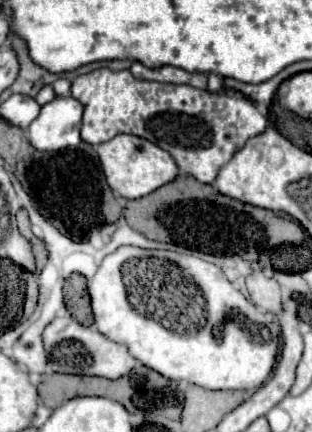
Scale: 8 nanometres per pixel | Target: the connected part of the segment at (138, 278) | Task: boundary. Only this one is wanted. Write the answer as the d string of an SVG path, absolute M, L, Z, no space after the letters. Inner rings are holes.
M121 247L119 251L111 253L109 257L103 259L103 263L99 265L95 277L89 279L87 291L91 295L91 307L93 307L97 331L103 333L105 337L109 337L111 341L121 341L123 345L127 345L129 353L133 353L133 357L137 361L141 361L145 367L161 373L167 379L175 379L175 381L185 379L185 381L195 383L203 389L257 389L269 377L269 373L275 365L275 355L277 355L277 347L279 347L279 323L271 323L269 317L267 317L267 321L263 321L263 337L255 337L249 329L245 329L245 323L251 321L251 315L257 315L257 309L229 283L229 279L225 277L225 273L217 265L207 263L203 259L189 257L189 255L179 255L179 253L171 253L171 251L143 251L143 249ZM231 311L239 311L241 315L245 315L245 323L237 323L237 321L229 319Z

